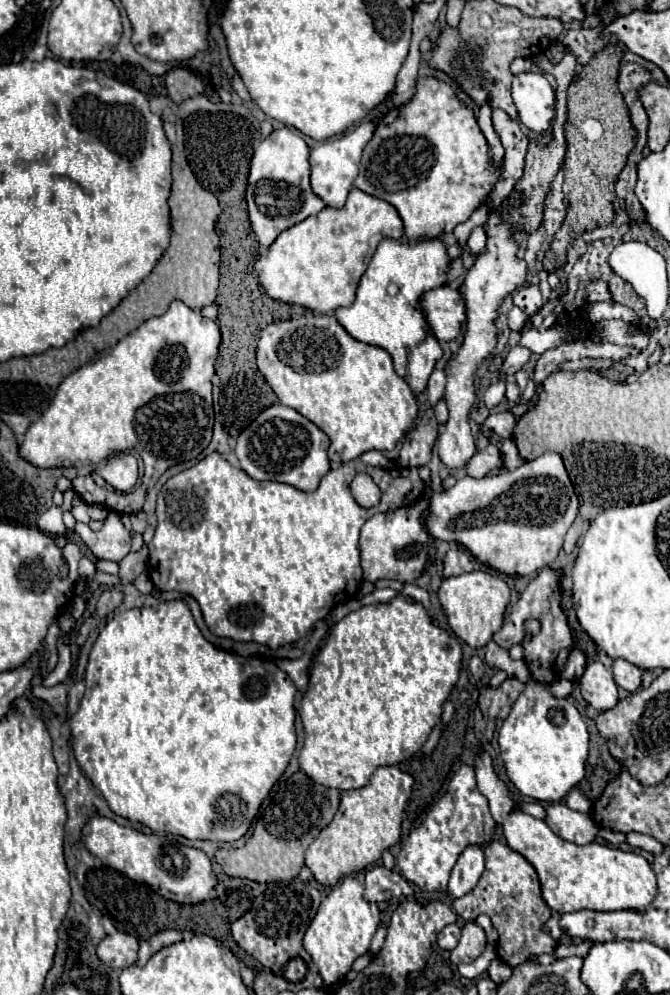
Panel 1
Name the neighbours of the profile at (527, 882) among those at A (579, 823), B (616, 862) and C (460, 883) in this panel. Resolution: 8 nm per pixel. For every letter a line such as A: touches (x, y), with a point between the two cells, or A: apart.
A: apart
B: touches (535, 872)
C: touches (479, 877)

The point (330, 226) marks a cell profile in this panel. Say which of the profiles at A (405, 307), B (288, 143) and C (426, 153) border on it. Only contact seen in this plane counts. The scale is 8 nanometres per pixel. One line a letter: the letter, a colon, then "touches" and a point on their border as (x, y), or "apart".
A: touches (365, 271)
B: touches (292, 226)
C: touches (387, 202)

